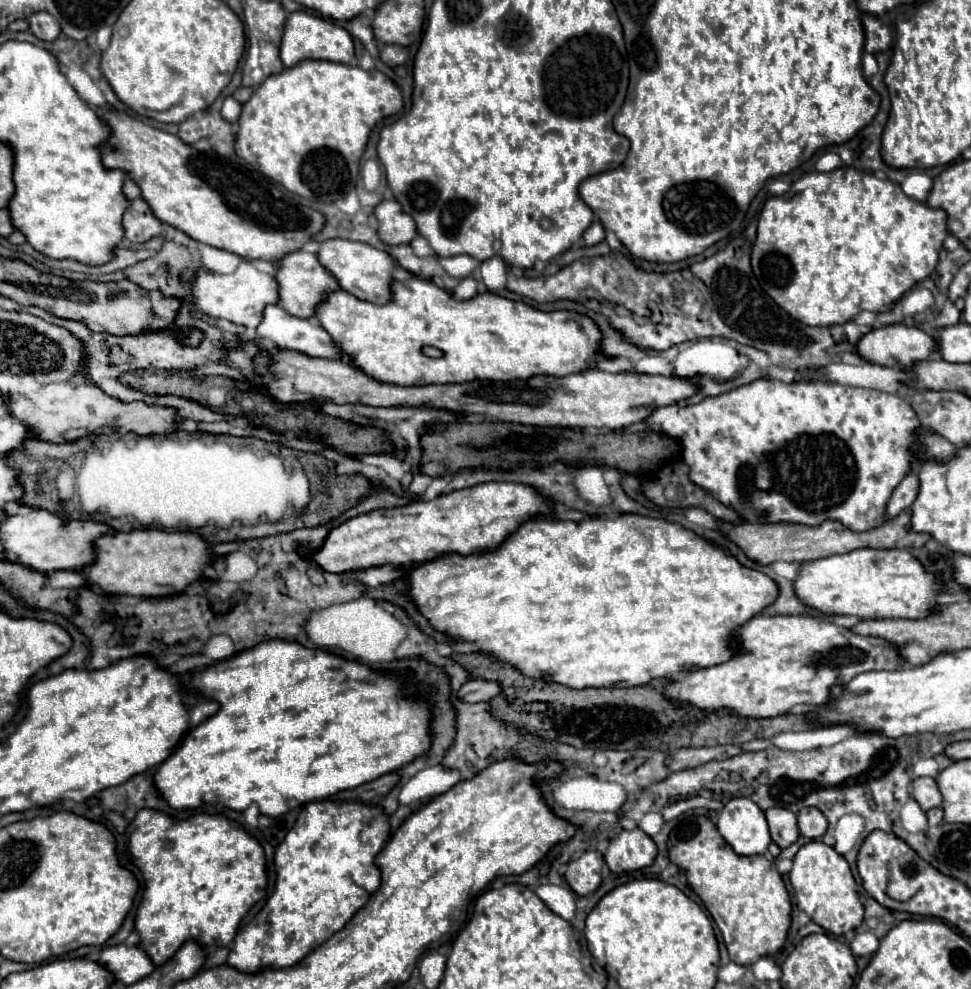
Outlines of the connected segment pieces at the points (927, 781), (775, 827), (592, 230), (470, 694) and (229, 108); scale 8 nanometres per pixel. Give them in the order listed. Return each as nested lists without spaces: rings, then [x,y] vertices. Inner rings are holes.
[[[916,777],[912,781],[910,795],[916,799],[916,803],[922,807],[922,811],[942,805],[942,795],[940,795],[938,785],[932,777]]]
[[[772,807],[766,811],[766,819],[770,825],[770,835],[772,841],[780,847],[786,849],[798,839],[798,825],[796,825],[796,815],[788,809],[782,807]]]
[[[594,219],[594,223],[588,227],[588,231],[584,233],[582,239],[584,239],[584,245],[586,247],[592,247],[592,245],[602,243],[604,241],[604,227],[602,227],[602,223],[598,219]]]
[[[468,681],[458,689],[458,699],[464,703],[486,703],[500,693],[496,681]]]
[[[226,97],[226,99],[224,99],[224,105],[222,105],[222,117],[224,117],[226,121],[230,121],[230,123],[238,121],[240,111],[242,111],[242,105],[240,105],[234,97]]]

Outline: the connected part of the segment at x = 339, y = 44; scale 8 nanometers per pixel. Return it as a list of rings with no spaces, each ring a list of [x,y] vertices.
[[[294,11],[288,15],[284,23],[280,59],[286,67],[292,67],[302,59],[326,59],[326,61],[336,61],[336,63],[350,63],[354,59],[354,43],[352,43],[350,33],[344,27],[336,25],[334,21],[322,19],[306,11]]]

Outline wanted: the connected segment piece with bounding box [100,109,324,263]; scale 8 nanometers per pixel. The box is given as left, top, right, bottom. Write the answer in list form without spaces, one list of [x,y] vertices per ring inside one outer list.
[[[108,111],[102,115],[102,121],[110,127],[108,139],[100,145],[102,163],[106,169],[120,169],[126,175],[134,179],[134,183],[140,187],[140,193],[152,213],[166,225],[172,225],[186,235],[190,235],[196,241],[202,241],[206,245],[230,251],[240,257],[250,259],[262,259],[262,261],[278,261],[284,255],[296,251],[302,243],[306,243],[314,233],[318,233],[324,227],[322,213],[300,205],[290,195],[282,193],[284,189],[276,187],[274,181],[264,179],[262,175],[254,175],[246,167],[232,163],[228,159],[202,159],[202,157],[214,157],[200,153],[192,145],[184,143],[180,137],[160,131],[156,127],[150,127],[138,119],[132,119],[124,111]]]

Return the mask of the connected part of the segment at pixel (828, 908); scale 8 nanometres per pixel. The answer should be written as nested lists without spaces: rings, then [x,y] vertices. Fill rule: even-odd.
[[[810,841],[802,845],[794,857],[794,867],[788,874],[798,909],[802,909],[814,923],[824,927],[832,935],[844,935],[862,923],[864,907],[860,903],[856,881],[852,877],[848,861],[822,841]]]

